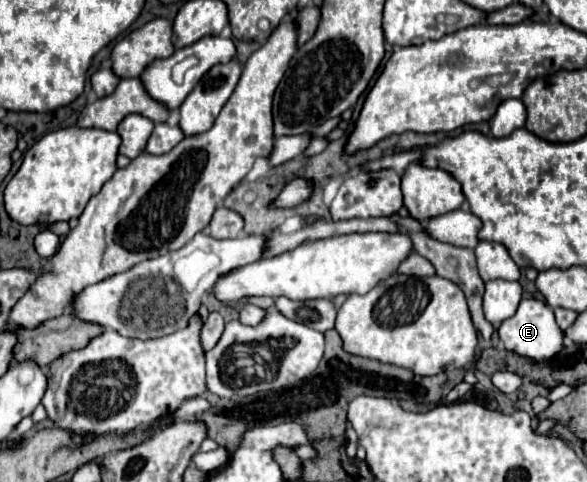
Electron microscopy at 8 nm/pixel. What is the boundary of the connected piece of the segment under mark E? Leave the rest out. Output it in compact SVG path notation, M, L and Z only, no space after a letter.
M523 299L519 303L517 313L511 319L505 319L501 323L499 337L509 351L515 351L515 353L529 357L533 361L547 361L563 349L563 331L557 325L551 307L539 299Z

